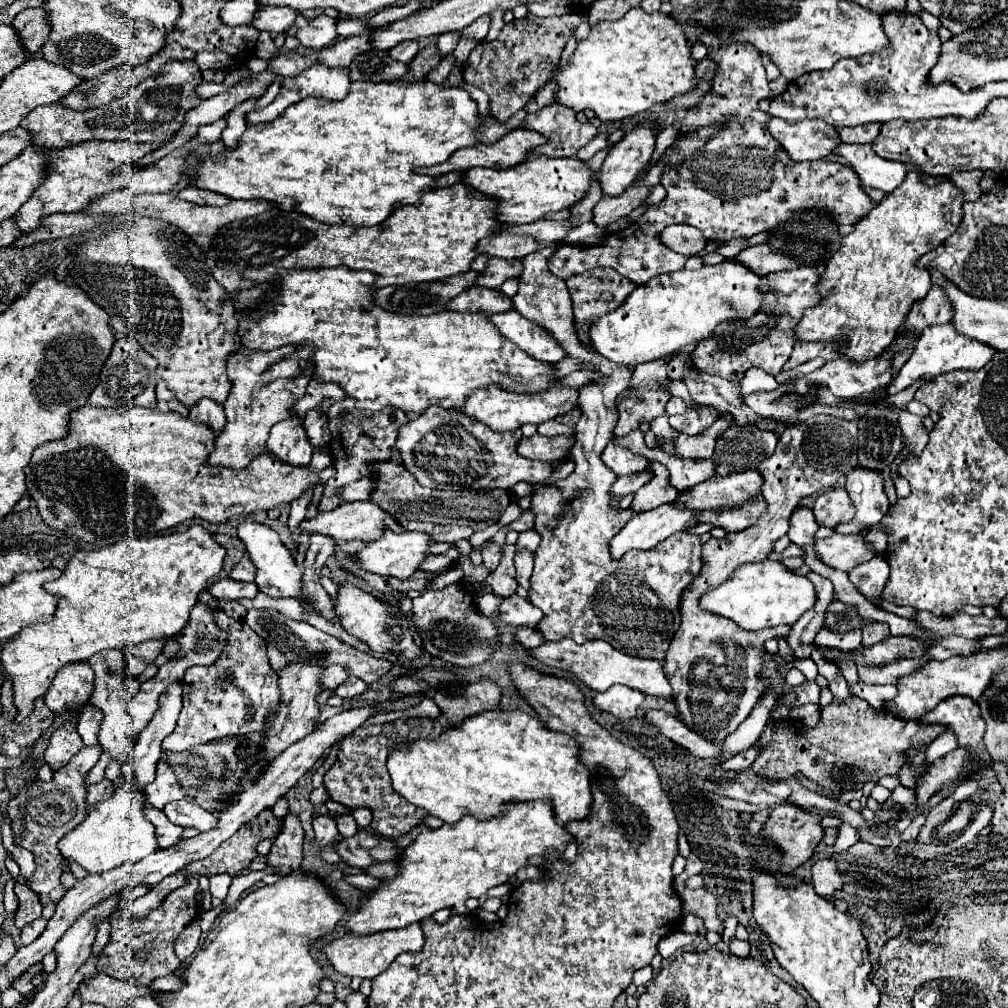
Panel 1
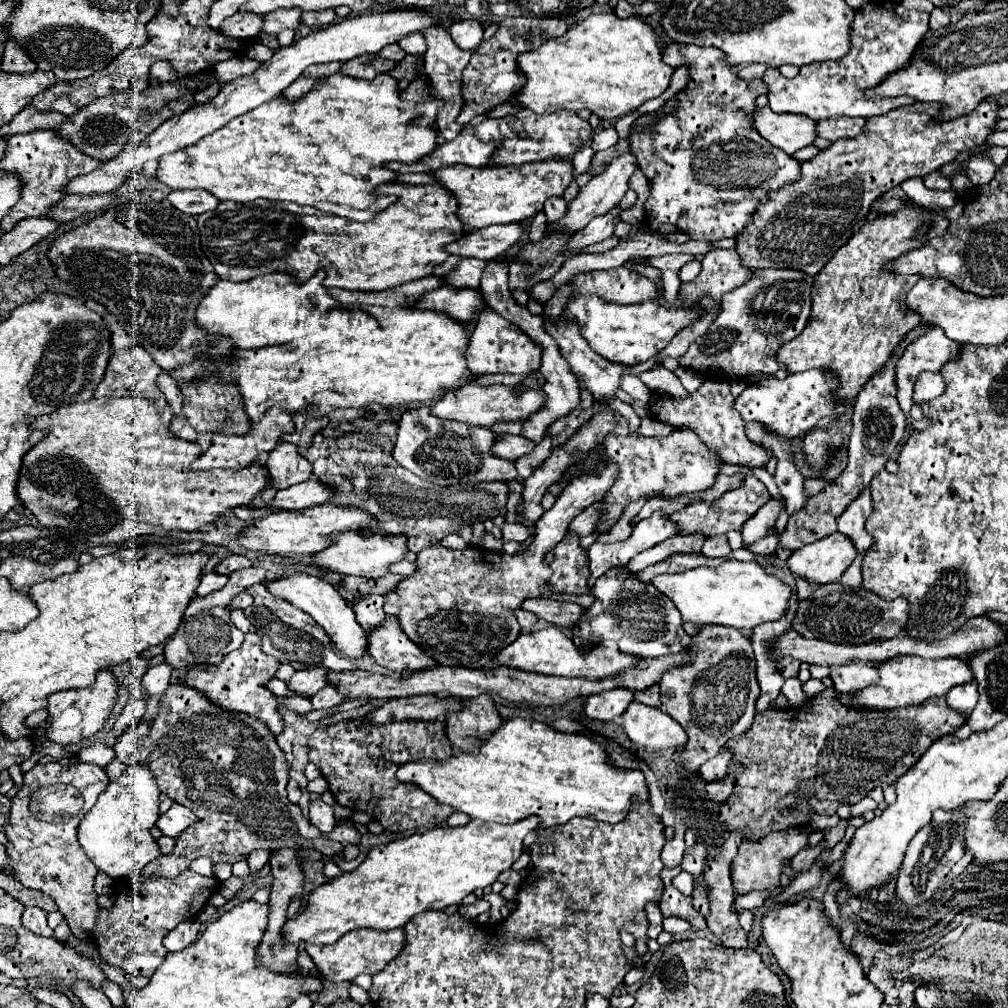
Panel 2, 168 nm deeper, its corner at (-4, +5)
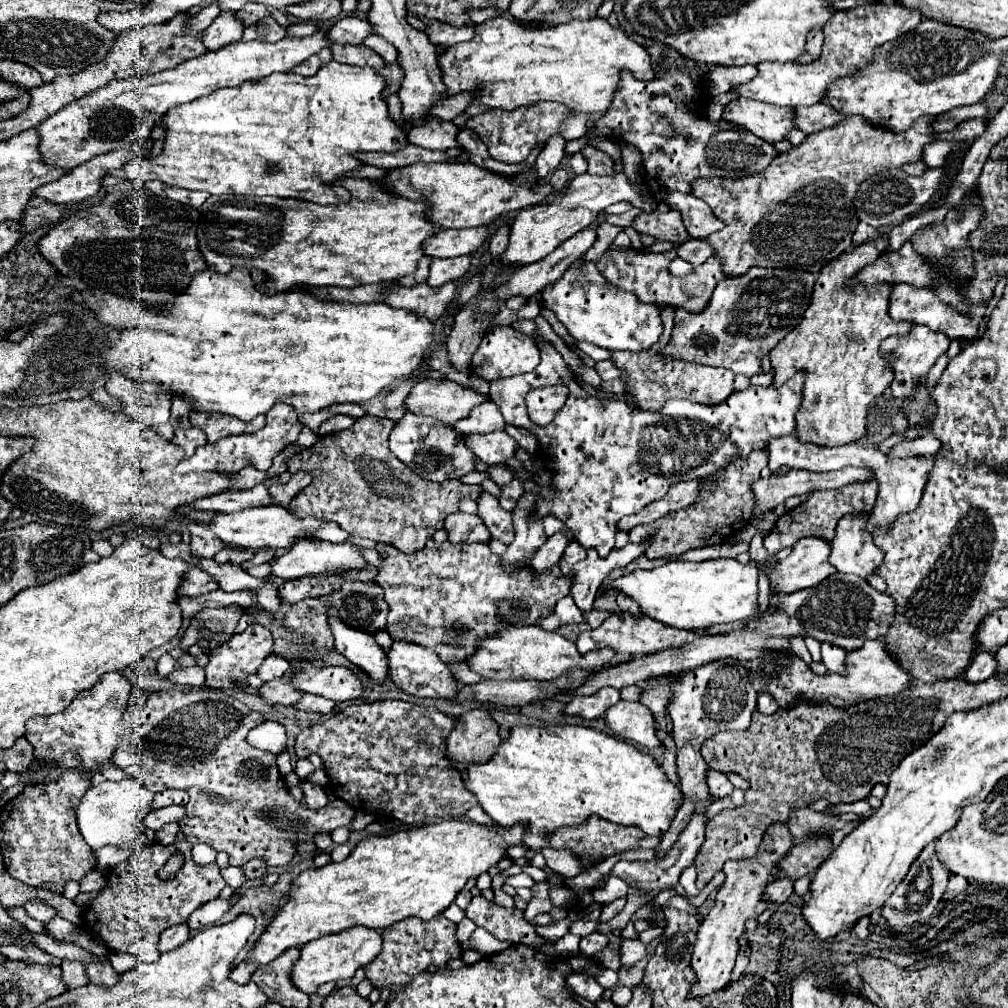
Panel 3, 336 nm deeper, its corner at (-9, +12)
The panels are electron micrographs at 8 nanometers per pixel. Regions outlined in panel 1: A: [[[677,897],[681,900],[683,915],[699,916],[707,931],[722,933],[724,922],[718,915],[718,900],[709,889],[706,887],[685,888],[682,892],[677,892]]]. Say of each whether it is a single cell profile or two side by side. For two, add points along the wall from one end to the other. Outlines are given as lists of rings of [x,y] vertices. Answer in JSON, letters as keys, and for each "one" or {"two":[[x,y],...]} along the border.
{"A":"one"}

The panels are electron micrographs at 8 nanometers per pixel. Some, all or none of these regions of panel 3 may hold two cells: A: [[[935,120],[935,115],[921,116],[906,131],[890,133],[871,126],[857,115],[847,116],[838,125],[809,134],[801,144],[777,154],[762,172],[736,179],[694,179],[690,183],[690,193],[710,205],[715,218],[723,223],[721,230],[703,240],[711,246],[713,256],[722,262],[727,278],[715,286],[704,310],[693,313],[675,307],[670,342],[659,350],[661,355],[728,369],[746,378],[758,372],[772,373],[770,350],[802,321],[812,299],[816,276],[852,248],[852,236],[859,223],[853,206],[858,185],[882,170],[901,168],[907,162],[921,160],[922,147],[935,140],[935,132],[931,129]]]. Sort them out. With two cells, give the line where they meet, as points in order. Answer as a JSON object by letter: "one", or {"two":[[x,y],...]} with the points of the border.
{"A":{"two":[[815,276],[810,271],[797,268],[753,266],[741,275],[727,277]]}}

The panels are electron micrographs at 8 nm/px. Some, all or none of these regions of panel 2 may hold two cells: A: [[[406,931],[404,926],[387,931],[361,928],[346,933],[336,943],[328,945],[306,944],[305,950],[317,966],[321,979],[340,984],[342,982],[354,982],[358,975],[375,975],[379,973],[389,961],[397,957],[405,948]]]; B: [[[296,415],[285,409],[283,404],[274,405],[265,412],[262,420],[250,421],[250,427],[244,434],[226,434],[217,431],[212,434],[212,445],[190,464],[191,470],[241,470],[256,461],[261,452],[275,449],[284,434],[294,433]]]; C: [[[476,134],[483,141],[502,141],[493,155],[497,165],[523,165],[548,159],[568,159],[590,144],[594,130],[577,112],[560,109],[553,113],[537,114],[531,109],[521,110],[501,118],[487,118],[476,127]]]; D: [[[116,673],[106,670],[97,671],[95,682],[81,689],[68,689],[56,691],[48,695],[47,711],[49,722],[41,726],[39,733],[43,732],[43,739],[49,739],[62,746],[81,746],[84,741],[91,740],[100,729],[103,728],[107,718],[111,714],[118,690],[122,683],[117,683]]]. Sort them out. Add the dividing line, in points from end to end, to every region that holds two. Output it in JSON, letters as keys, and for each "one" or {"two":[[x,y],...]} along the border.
{"A":"one","B":"one","C":"one","D":"one"}

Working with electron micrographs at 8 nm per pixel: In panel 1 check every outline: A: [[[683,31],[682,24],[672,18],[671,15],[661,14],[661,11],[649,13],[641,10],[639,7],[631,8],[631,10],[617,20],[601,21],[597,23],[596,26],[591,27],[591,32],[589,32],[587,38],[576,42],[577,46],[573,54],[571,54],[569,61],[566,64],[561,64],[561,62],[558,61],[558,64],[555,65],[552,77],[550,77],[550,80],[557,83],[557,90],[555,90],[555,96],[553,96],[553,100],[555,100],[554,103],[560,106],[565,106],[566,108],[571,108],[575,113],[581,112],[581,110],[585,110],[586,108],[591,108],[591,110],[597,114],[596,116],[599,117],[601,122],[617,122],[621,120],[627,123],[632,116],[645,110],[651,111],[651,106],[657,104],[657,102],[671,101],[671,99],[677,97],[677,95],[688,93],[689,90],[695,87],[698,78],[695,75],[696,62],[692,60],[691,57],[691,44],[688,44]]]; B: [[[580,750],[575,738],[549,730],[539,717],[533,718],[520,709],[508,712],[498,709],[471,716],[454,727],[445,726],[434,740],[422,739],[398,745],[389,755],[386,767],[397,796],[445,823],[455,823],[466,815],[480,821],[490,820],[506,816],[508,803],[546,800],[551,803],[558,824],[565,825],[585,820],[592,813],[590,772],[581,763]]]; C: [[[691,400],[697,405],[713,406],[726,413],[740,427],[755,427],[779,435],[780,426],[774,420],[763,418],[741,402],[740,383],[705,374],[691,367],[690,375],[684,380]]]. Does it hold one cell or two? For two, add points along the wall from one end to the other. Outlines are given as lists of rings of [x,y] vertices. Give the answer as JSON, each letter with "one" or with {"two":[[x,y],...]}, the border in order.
{"A":"one","B":"one","C":"one"}

